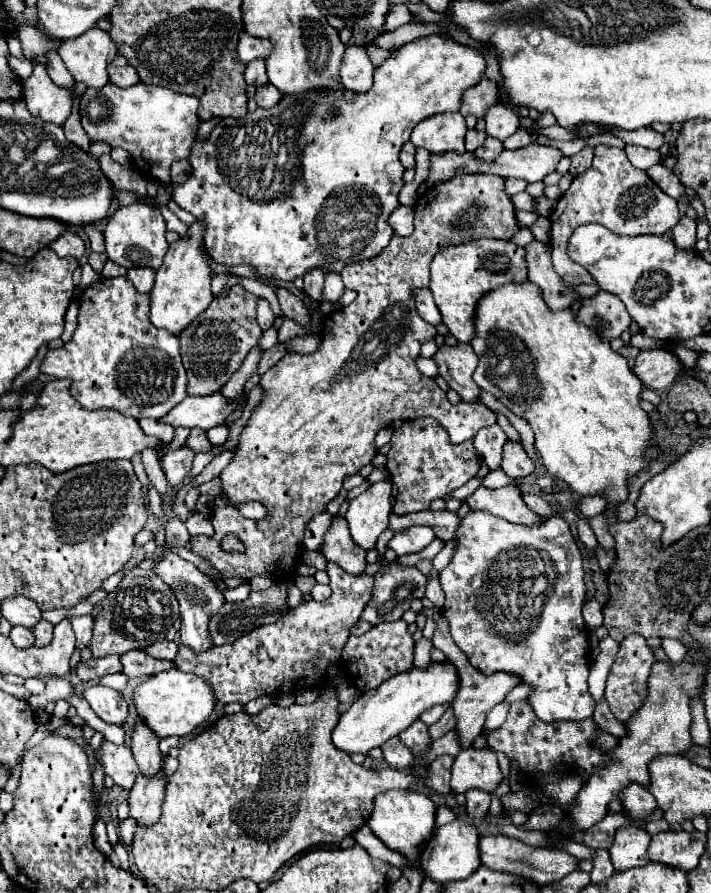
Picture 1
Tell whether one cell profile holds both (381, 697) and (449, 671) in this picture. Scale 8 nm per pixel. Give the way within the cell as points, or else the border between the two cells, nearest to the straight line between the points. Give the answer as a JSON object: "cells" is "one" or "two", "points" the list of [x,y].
{"cells":"one","points":[[384,708]]}

